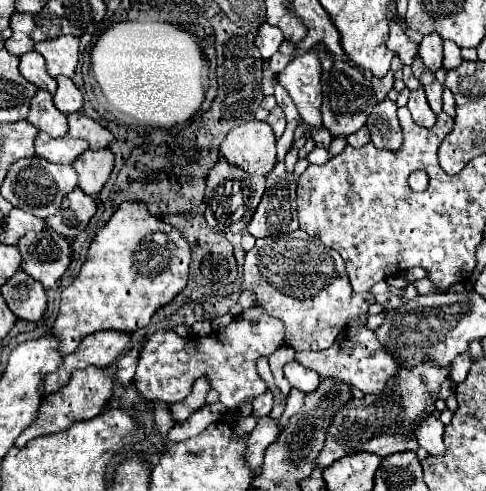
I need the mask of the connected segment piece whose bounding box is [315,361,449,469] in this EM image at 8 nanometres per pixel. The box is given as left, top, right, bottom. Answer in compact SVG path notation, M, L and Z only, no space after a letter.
M429 361L417 365L415 369L405 369L399 367L399 373L393 381L389 381L389 385L379 393L379 395L365 395L363 399L349 399L349 403L345 405L345 409L339 409L333 415L333 423L329 425L327 437L325 437L325 445L321 449L321 453L315 459L317 467L329 467L333 461L351 455L351 453L359 453L359 451L367 451L367 453L375 453L379 457L385 455L393 455L397 451L415 451L419 445L415 441L415 427L417 423L423 421L425 415L429 415L431 407L435 405L437 397L439 397L439 385L449 377L447 369L439 369L435 365L431 365Z

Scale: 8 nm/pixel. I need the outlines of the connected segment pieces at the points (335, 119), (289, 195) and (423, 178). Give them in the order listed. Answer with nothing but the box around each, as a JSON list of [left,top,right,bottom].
[[321,59,377,137],[247,163,299,239],[408,171,429,191]]

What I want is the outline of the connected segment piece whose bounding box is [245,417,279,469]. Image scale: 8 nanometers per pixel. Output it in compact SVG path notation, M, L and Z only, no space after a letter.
M269 417L257 421L257 427L251 431L249 445L245 451L245 457L249 457L249 467L257 467L257 469L261 467L263 453L277 439L277 435L279 435L277 421L271 421Z

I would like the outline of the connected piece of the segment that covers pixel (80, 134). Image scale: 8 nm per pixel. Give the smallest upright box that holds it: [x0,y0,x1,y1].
[69,113,115,149]

